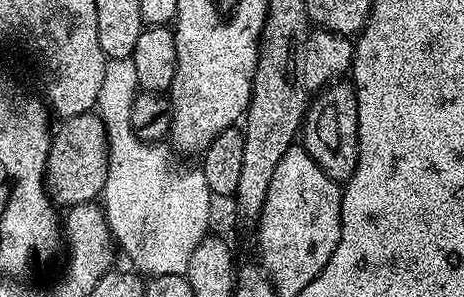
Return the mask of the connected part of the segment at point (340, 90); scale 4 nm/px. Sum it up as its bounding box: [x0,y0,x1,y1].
[301,81,359,184]

